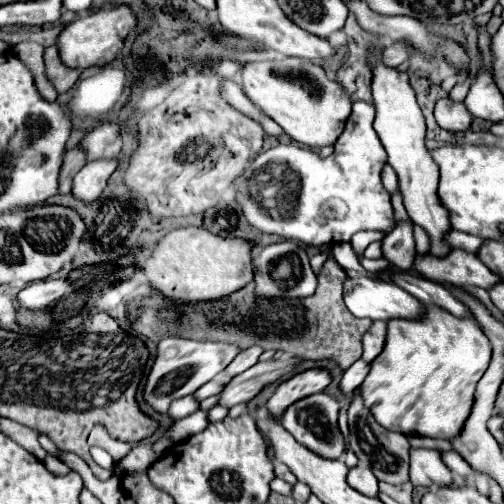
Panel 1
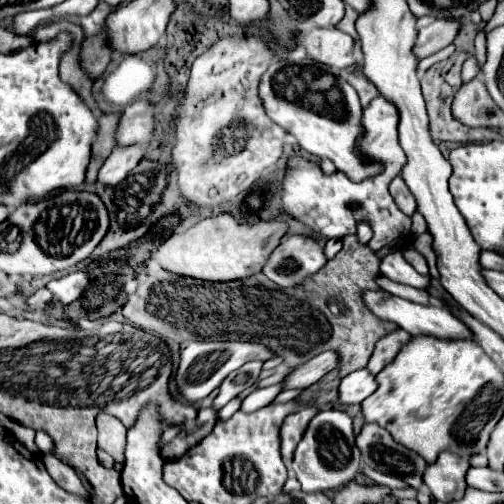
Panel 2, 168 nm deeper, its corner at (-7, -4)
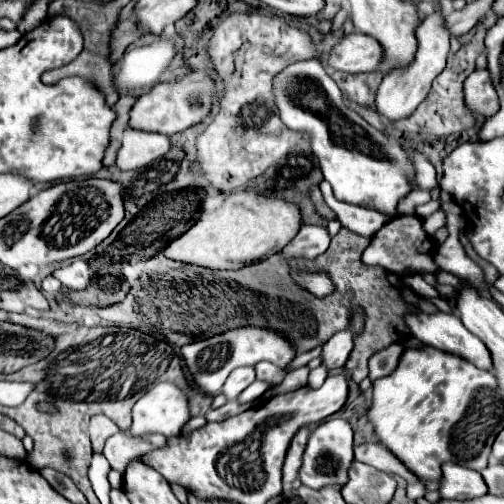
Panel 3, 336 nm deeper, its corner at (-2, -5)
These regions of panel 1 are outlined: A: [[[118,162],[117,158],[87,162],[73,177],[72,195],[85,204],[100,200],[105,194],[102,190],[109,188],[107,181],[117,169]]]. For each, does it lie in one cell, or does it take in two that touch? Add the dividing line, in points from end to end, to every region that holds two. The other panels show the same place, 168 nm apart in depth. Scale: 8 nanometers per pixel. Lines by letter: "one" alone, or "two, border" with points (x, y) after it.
A: one

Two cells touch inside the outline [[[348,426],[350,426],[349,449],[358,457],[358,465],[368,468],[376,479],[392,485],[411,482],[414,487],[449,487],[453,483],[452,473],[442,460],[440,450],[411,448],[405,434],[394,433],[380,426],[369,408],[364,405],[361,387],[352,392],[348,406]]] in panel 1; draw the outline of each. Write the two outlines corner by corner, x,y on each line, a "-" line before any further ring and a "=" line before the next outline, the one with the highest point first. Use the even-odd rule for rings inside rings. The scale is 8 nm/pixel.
361,387
352,392
348,406
348,426
350,426
349,449
358,457
358,465
368,468
376,479
392,485
400,485
409,481
409,450
411,450
405,434
394,433
380,426
369,408
364,405
=
423,447
409,450
409,482
414,487
449,487
453,483
452,477
440,450

